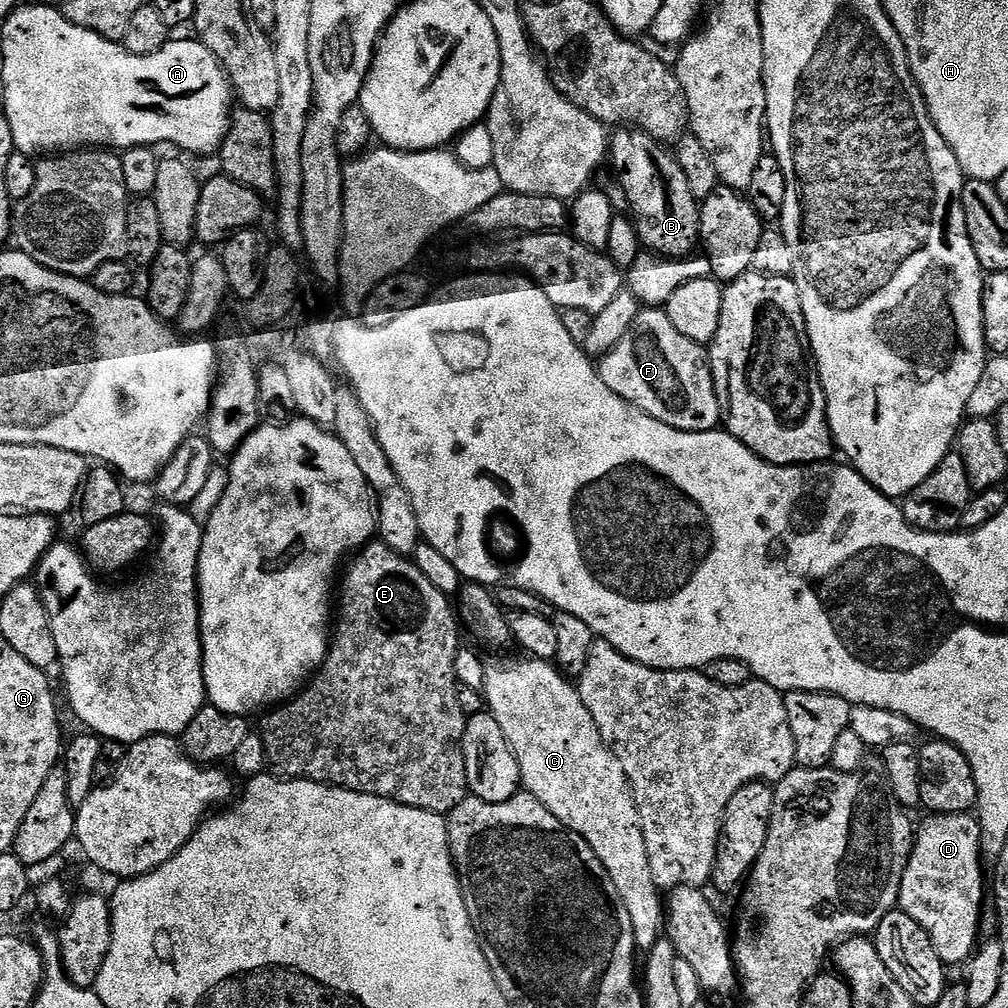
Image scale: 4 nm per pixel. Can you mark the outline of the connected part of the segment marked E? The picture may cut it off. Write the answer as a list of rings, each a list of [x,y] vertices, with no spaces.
[[[369,542],[351,557],[352,565],[344,576],[344,589],[338,592],[338,619],[334,624],[334,635],[330,640],[328,657],[318,671],[308,681],[306,687],[295,698],[273,707],[268,717],[261,722],[258,735],[265,744],[267,767],[271,775],[285,780],[313,780],[319,784],[333,784],[335,788],[345,788],[351,792],[365,792],[371,796],[381,796],[411,808],[421,808],[431,812],[447,814],[470,795],[464,761],[464,731],[468,725],[462,706],[458,706],[458,685],[454,662],[460,653],[461,625],[453,601],[438,586],[426,579],[426,574],[418,570],[415,559],[390,550],[382,542]]]

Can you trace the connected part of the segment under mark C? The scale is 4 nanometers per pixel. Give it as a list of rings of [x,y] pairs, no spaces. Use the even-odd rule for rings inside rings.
[[[531,658],[520,659],[524,660],[516,660],[513,664],[500,664],[497,668],[489,667],[484,673],[483,694],[487,711],[491,712],[493,718],[498,722],[498,726],[502,726],[502,734],[506,734],[506,742],[510,742],[510,750],[514,750],[514,758],[518,758],[520,783],[523,791],[528,792],[534,798],[538,798],[538,802],[542,802],[542,806],[546,806],[546,810],[550,810],[550,814],[554,814],[554,818],[558,818],[558,822],[562,822],[562,826],[574,830],[576,835],[581,836],[588,843],[590,850],[594,850],[594,854],[598,854],[602,866],[606,866],[606,874],[610,874],[614,886],[618,886],[618,894],[622,898],[622,902],[626,902],[626,911],[630,914],[630,924],[634,926],[637,949],[647,950],[653,948],[657,940],[661,939],[662,929],[666,924],[666,908],[662,903],[661,889],[657,888],[656,879],[650,870],[650,858],[646,854],[646,838],[642,830],[642,818],[638,814],[638,806],[630,782],[626,778],[626,770],[622,770],[622,762],[618,762],[618,758],[613,754],[612,749],[605,744],[602,734],[590,714],[590,710],[586,710],[586,706],[582,702],[577,685],[565,676],[556,667],[555,663]]]

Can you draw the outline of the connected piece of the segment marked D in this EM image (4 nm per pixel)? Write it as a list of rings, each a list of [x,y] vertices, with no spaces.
[[[942,812],[927,818],[919,821],[914,832],[898,908],[926,930],[943,964],[964,966],[978,947],[980,903],[984,900],[986,860],[980,851],[980,821],[967,812]]]

